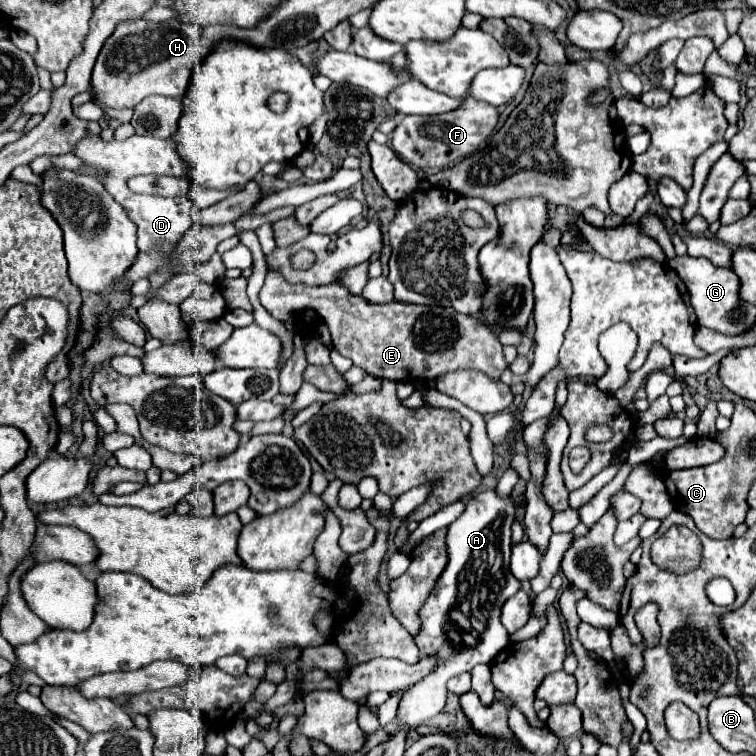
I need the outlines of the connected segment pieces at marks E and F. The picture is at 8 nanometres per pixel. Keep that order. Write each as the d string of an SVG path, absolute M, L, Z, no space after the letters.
M268 270L260 290L262 306L276 318L286 320L304 308L316 310L329 329L334 348L374 378L388 378L396 382L428 382L452 370L472 368L484 372L488 378L500 378L506 370L502 344L494 332L472 316L464 316L444 306L412 306L412 304L368 304L362 296L350 294L340 284L306 286L290 284L276 270Z
M464 98L464 104L454 112L438 116L404 116L392 132L392 148L410 166L442 170L478 152L480 144L494 132L496 124L498 112L494 106L474 98Z

